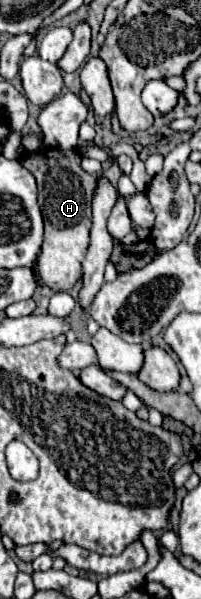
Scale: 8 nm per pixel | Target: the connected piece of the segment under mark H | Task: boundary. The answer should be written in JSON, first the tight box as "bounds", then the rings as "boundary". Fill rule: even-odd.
{"bounds":[20,150,94,292],"boundary":[[[44,150],[26,154],[20,158],[20,164],[30,170],[38,182],[38,204],[44,216],[44,244],[38,256],[38,270],[42,276],[42,284],[56,292],[70,292],[72,286],[82,278],[82,260],[88,248],[88,232],[90,232],[90,202],[94,176],[82,170],[80,152],[68,150]]]}

